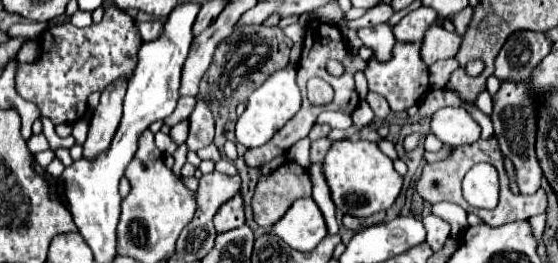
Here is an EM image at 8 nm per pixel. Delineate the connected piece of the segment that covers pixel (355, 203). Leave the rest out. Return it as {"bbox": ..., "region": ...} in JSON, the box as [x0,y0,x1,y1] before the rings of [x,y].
{"bbox":[323,140,403,216],"region":[[[369,140],[333,142],[323,160],[323,176],[329,186],[333,204],[337,210],[349,216],[371,216],[391,208],[403,186],[403,178],[393,168],[391,158],[387,158],[379,146]]]}

